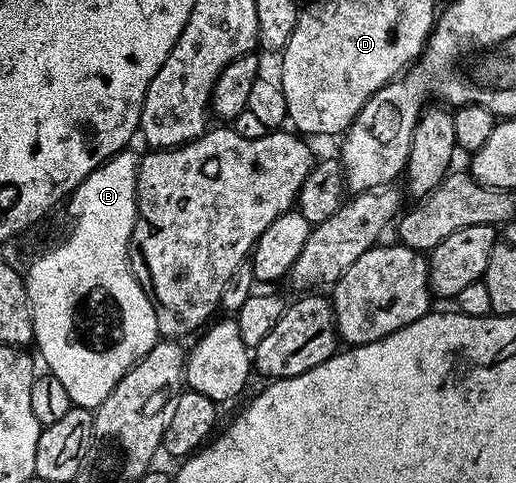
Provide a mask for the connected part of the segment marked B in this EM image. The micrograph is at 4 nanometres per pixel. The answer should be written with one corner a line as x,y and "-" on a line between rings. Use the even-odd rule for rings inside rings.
124,149
93,169
93,173
89,173
89,177
85,177
85,181
66,200
71,228
63,243
45,252
40,259
33,260
31,268
25,271
35,334
33,343
39,346
38,358
43,358
49,374
65,385
76,407
94,409
101,406
105,397
113,393
117,381
121,381
133,364
141,361
141,357
145,357
145,353
149,353
149,349
153,349
153,345
161,339
157,313
145,289
131,272
131,259
127,255
137,215
135,186
139,161
138,154

